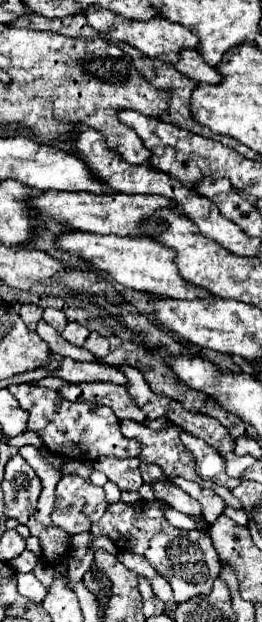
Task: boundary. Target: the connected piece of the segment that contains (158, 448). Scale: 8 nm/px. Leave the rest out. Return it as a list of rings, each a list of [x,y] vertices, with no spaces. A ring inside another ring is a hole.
[[[122,421],[122,433],[124,433],[126,437],[130,437],[130,439],[138,439],[138,441],[142,443],[140,459],[146,461],[146,463],[158,465],[158,467],[164,471],[164,475],[168,475],[168,477],[184,477],[184,479],[188,479],[188,481],[196,481],[196,483],[200,483],[202,487],[208,487],[208,489],[212,489],[216,495],[220,495],[220,497],[226,501],[228,507],[232,507],[232,509],[242,509],[242,503],[240,503],[226,487],[220,487],[220,485],[216,485],[216,483],[212,483],[212,481],[200,479],[200,475],[196,473],[196,467],[194,467],[194,455],[182,445],[182,441],[180,441],[180,429],[178,429],[178,427],[168,427],[168,429],[164,429],[164,431],[152,431],[152,429],[146,427],[146,425],[138,425],[138,423],[134,423],[134,421]]]

